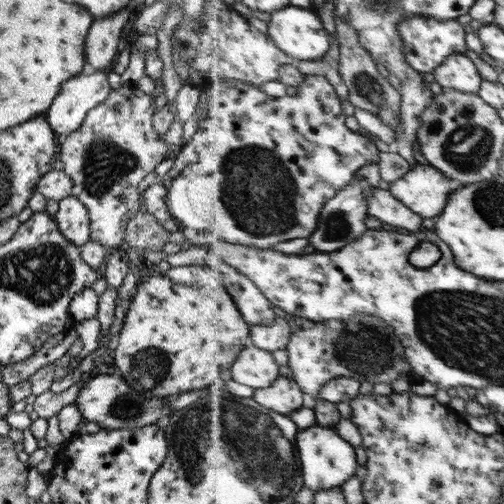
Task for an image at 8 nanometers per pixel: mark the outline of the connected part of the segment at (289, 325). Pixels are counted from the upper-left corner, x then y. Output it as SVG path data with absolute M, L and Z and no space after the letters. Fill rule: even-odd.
M278 317L273 325L254 325L251 327L251 345L272 352L287 350L295 329L294 324L285 317Z

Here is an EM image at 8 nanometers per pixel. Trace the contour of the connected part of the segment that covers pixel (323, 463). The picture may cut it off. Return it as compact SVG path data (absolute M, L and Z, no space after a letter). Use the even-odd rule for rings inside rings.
M318 424L301 429L299 447L305 483L316 492L344 486L350 479L356 477L356 472L361 465L358 448L352 446L348 440L344 440L334 427Z

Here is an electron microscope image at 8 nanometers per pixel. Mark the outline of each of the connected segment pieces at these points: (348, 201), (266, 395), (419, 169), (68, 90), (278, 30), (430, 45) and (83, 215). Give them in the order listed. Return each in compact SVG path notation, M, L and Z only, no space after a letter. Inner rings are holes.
M371 164L370 166L364 167L362 171L357 172L354 182L350 186L344 187L323 208L319 229L309 238L311 244L320 251L334 252L364 236L369 229L367 220L371 215L369 198L380 188L382 179L381 166L379 164Z
M281 376L271 387L255 389L251 392L265 408L291 415L304 408L304 391L293 377Z
M430 162L428 165L416 163L413 169L396 182L391 183L390 190L396 198L399 198L404 204L407 204L414 212L421 214L424 218L434 218L440 216L447 210L452 193L452 178L446 176L440 168L435 167Z
M88 71L64 82L46 112L51 129L60 139L74 132L84 122L88 111L108 98L111 89L106 71Z
M291 6L283 8L272 14L271 21L268 23L269 35L283 48L289 55L301 60L322 60L332 42L330 42L330 30L325 24L321 12L315 7Z
M414 16L405 18L399 29L405 40L405 53L410 64L421 73L434 73L448 58L456 54L468 54L466 28L458 20L438 20L429 16Z
M70 195L59 200L58 211L53 217L60 232L72 244L81 247L91 240L89 212L80 199Z

